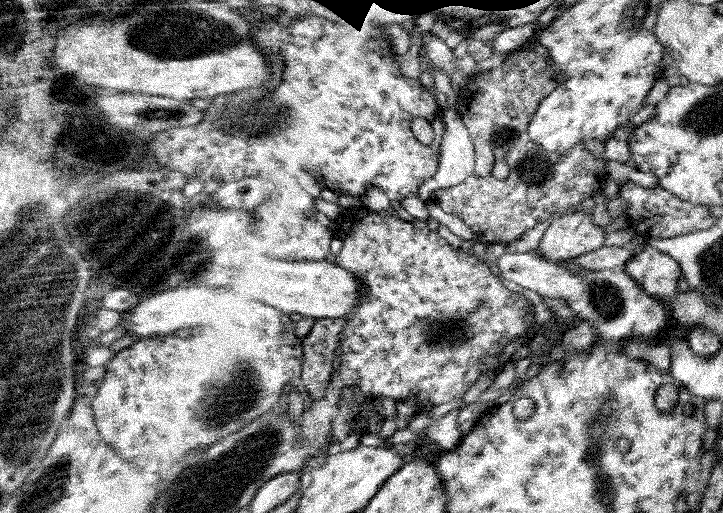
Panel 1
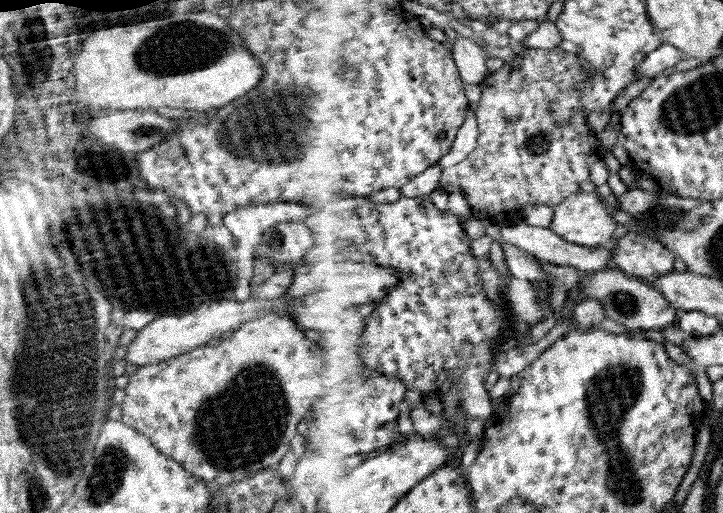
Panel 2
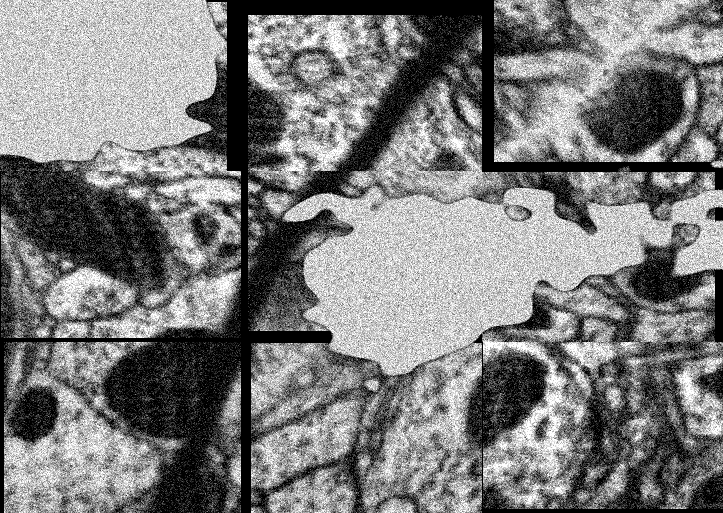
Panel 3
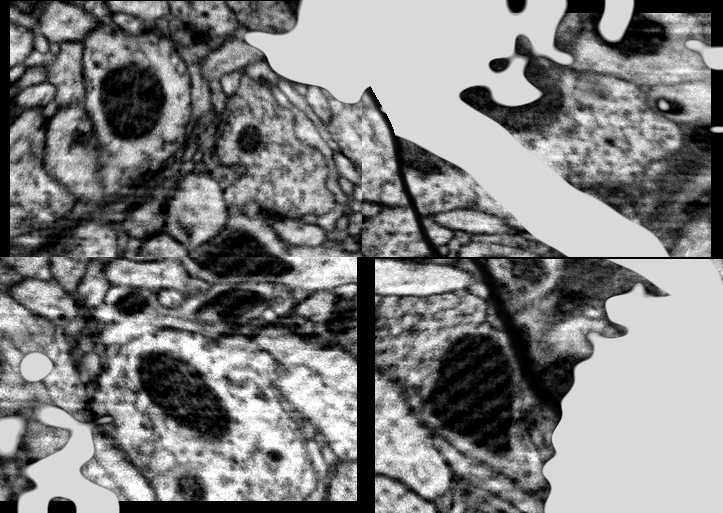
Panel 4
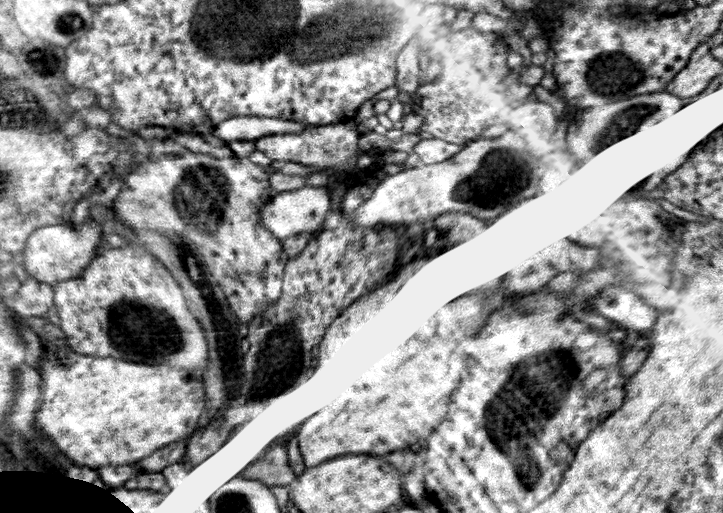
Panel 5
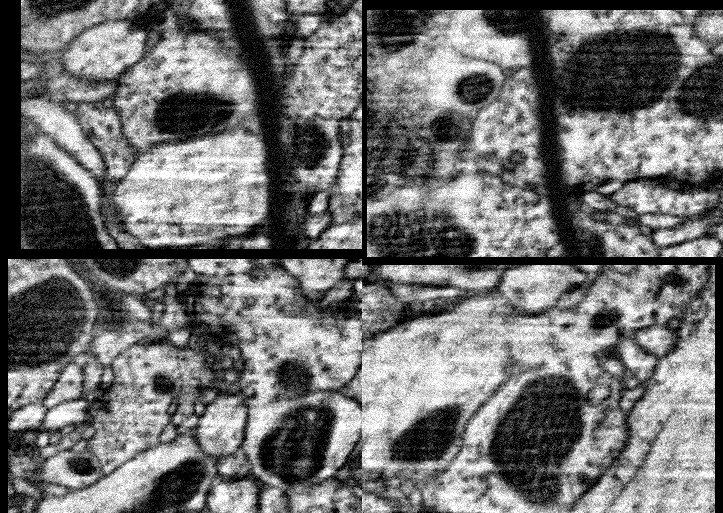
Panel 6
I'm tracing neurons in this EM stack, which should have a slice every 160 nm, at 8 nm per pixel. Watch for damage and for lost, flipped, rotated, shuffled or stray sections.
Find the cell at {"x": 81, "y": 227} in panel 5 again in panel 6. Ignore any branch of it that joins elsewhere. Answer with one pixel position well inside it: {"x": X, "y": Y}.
{"x": 102, "y": 53}

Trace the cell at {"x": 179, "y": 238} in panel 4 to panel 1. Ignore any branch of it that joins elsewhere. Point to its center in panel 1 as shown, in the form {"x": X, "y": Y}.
{"x": 571, "y": 234}

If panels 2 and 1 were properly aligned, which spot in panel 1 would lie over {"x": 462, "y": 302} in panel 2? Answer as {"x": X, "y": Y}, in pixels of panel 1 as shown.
{"x": 461, "y": 316}

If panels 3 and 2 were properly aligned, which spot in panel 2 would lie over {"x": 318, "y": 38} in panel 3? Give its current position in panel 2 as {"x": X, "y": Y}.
{"x": 363, "y": 0}

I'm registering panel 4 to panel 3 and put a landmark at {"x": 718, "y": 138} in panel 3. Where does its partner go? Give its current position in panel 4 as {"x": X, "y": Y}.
{"x": 53, "y": 97}

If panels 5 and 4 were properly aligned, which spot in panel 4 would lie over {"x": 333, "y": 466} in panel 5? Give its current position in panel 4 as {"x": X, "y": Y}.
{"x": 405, "y": 493}

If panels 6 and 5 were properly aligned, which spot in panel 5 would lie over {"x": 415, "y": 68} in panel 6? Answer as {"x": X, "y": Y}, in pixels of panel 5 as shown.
{"x": 0, "y": 5}

